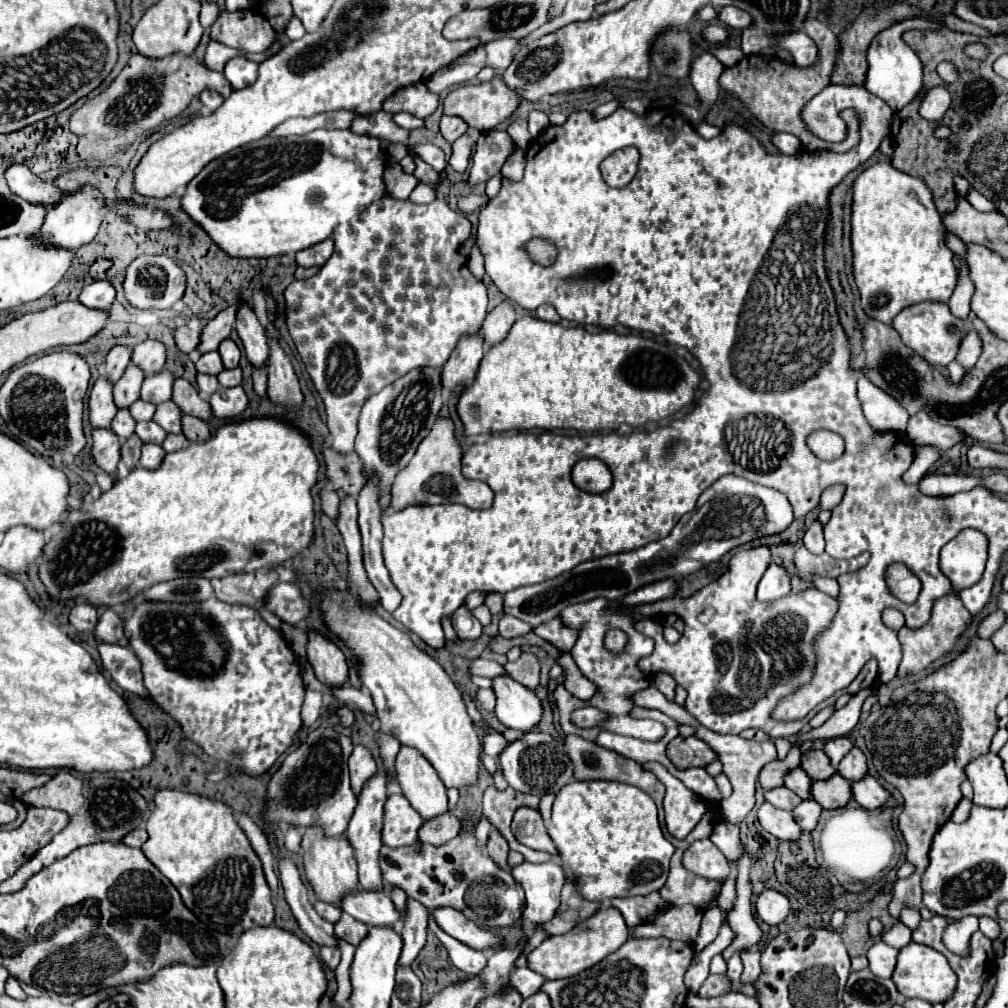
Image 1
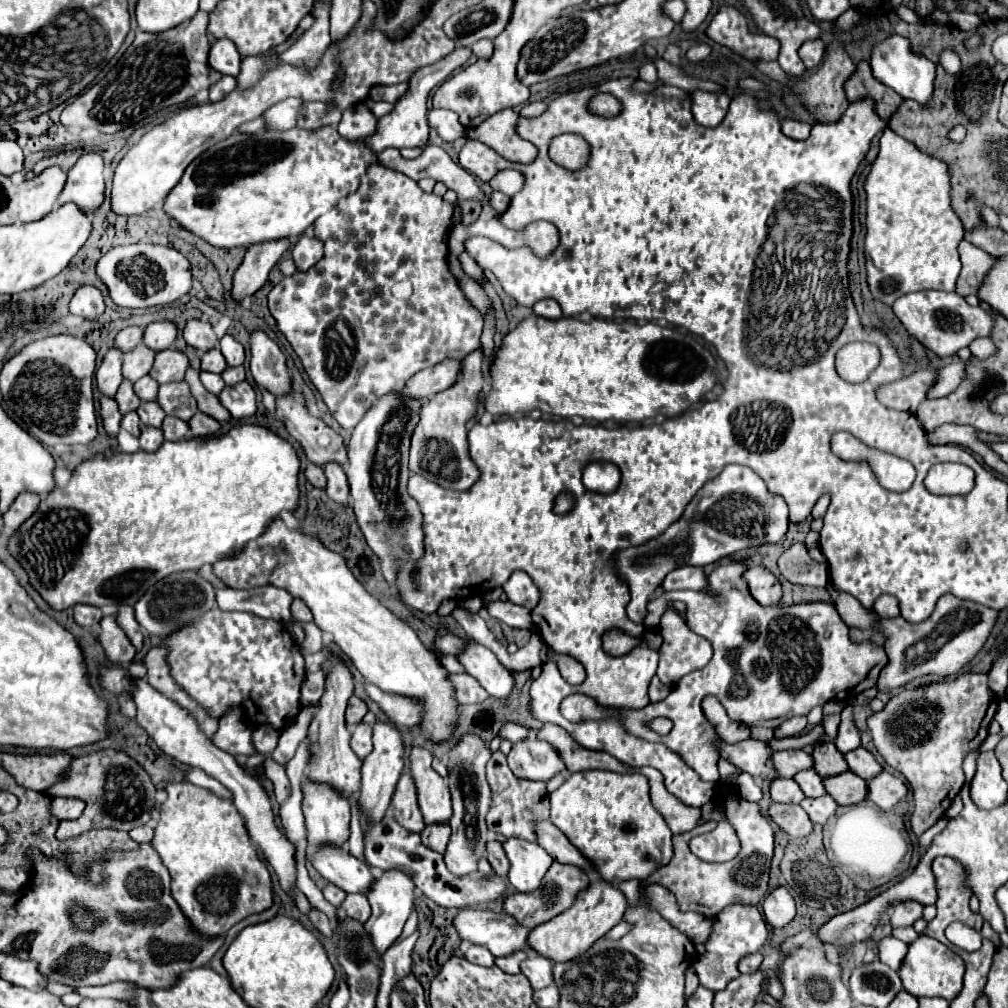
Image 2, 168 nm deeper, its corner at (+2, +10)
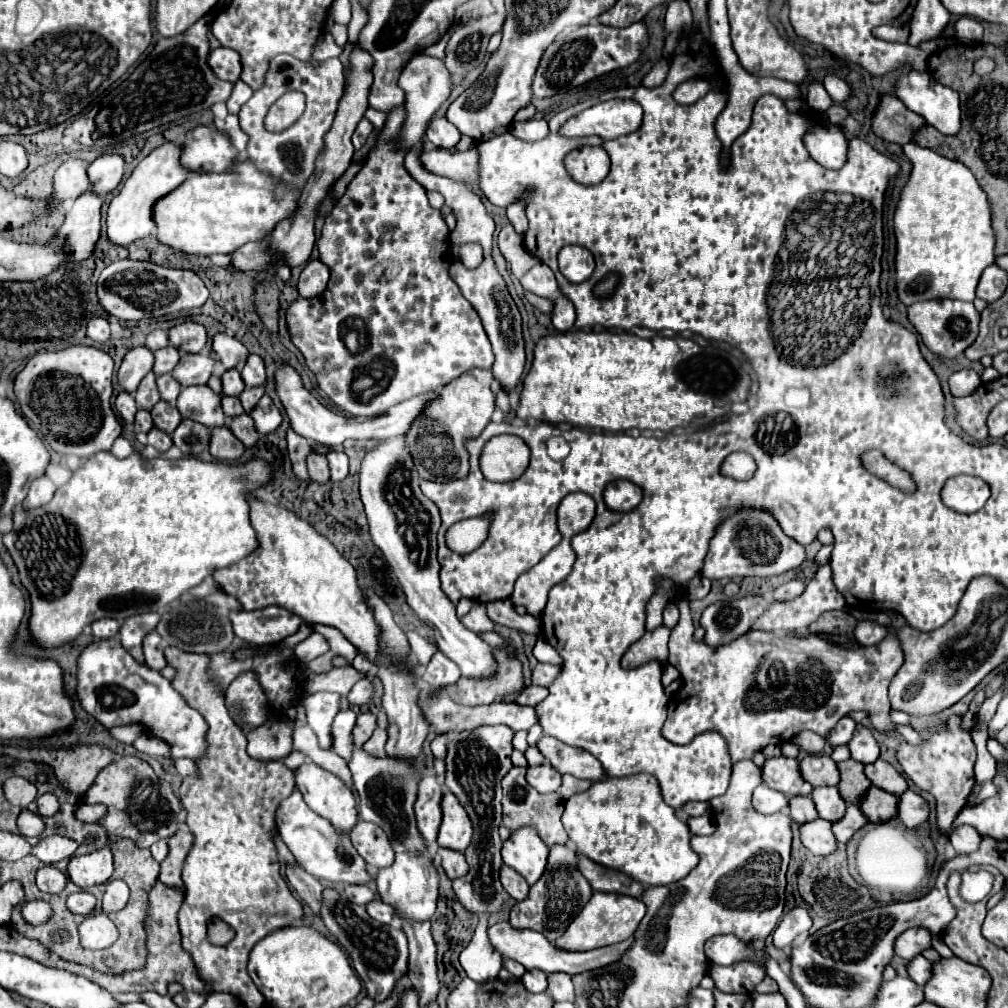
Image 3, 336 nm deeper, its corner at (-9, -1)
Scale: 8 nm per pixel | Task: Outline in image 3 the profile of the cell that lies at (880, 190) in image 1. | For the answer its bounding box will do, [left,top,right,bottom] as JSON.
[895,142,995,306]

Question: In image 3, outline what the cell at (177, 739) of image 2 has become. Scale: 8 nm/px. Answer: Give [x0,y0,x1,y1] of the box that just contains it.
[77,638,207,760]

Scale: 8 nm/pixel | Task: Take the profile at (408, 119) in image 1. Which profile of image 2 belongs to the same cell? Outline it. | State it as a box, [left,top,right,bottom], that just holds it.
[366,99,392,117]

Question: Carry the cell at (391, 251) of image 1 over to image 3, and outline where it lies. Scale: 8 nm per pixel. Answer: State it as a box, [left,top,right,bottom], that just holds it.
[287,106,493,416]

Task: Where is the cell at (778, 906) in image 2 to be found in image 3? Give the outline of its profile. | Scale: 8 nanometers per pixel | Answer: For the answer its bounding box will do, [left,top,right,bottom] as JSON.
[773,908,811,948]

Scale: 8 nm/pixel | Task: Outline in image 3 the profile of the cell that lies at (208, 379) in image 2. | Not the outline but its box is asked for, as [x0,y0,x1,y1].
[223,396,245,418]

